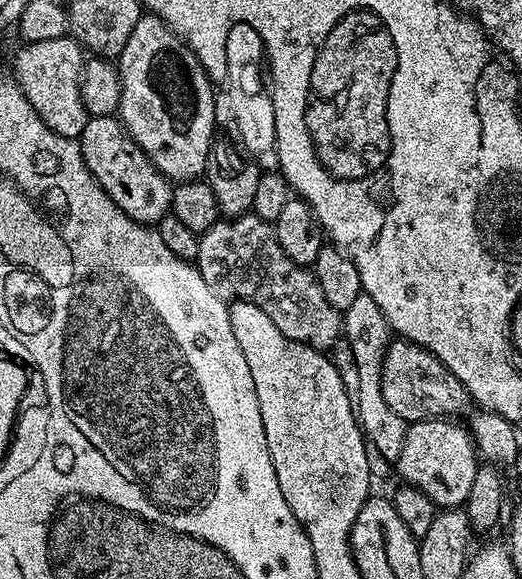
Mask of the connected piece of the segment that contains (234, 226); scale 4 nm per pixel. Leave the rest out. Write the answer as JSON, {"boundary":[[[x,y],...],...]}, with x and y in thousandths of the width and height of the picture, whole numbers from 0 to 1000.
{"boundary":[[[483,370],[418,378],[395,401],[383,402],[374,454],[389,487],[404,494],[421,518],[481,522],[550,584],[609,604],[636,603],[655,585],[655,541],[644,539],[626,515],[619,515],[619,501],[611,501],[598,468],[542,439],[517,382]]]}

